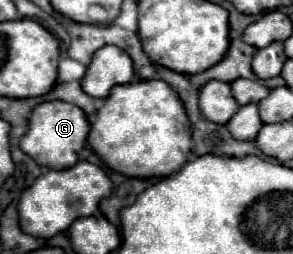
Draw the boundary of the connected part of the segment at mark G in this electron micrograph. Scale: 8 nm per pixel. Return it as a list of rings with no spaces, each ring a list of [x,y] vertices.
[[[43,101],[33,109],[29,117],[29,129],[21,137],[19,147],[41,167],[65,169],[73,167],[73,163],[79,161],[79,151],[85,147],[87,133],[89,133],[89,121],[83,109],[65,101]]]

